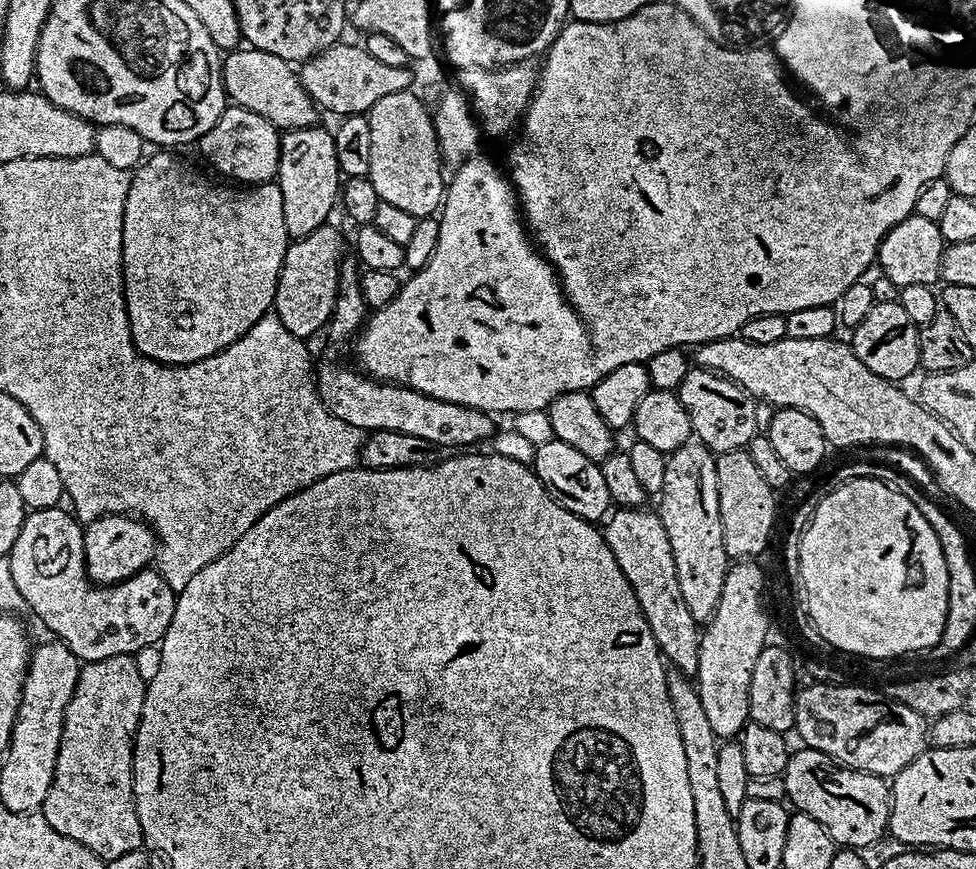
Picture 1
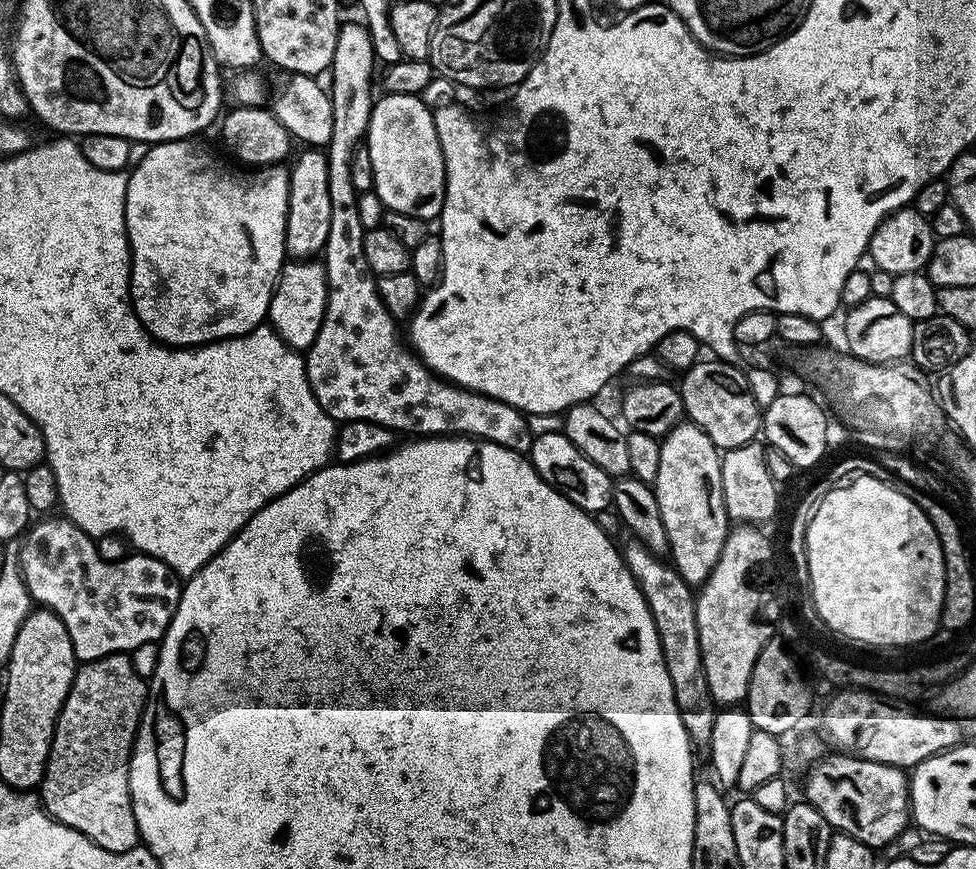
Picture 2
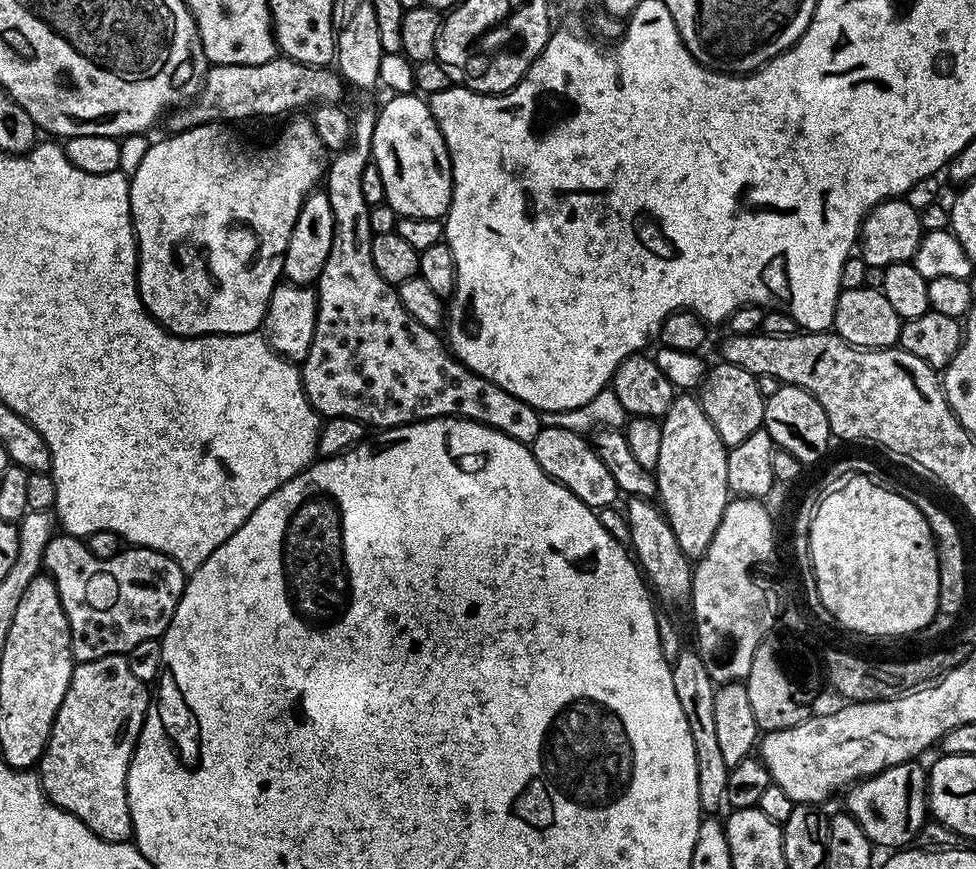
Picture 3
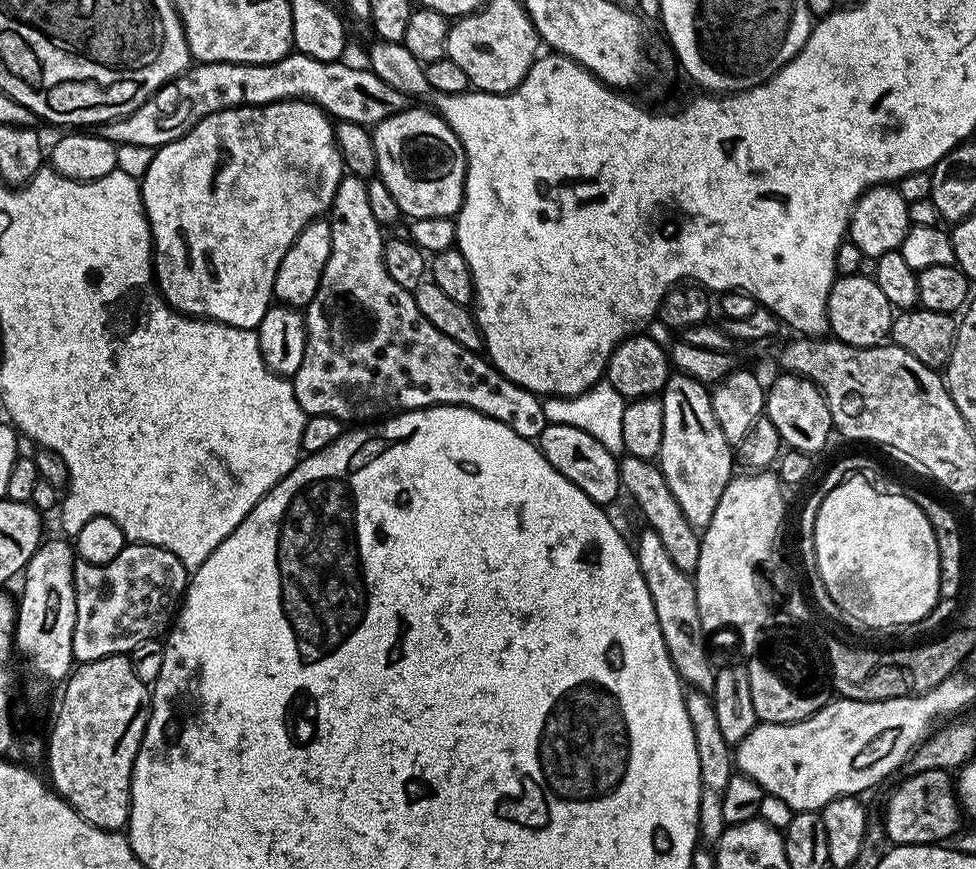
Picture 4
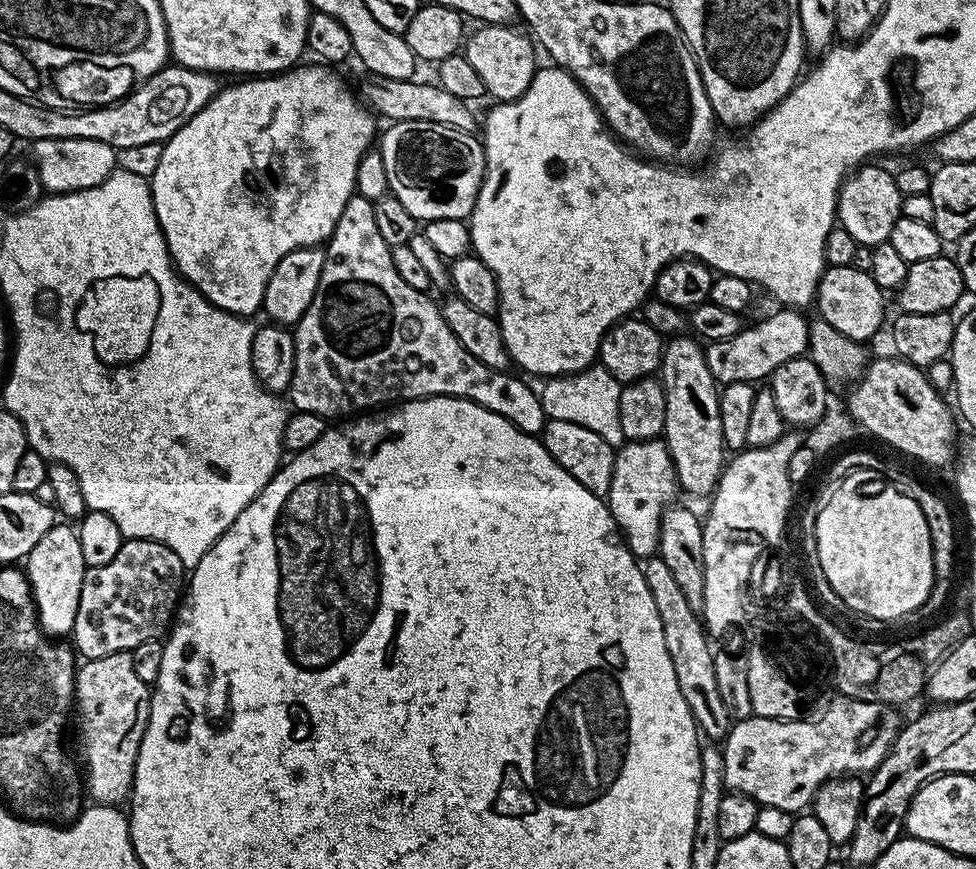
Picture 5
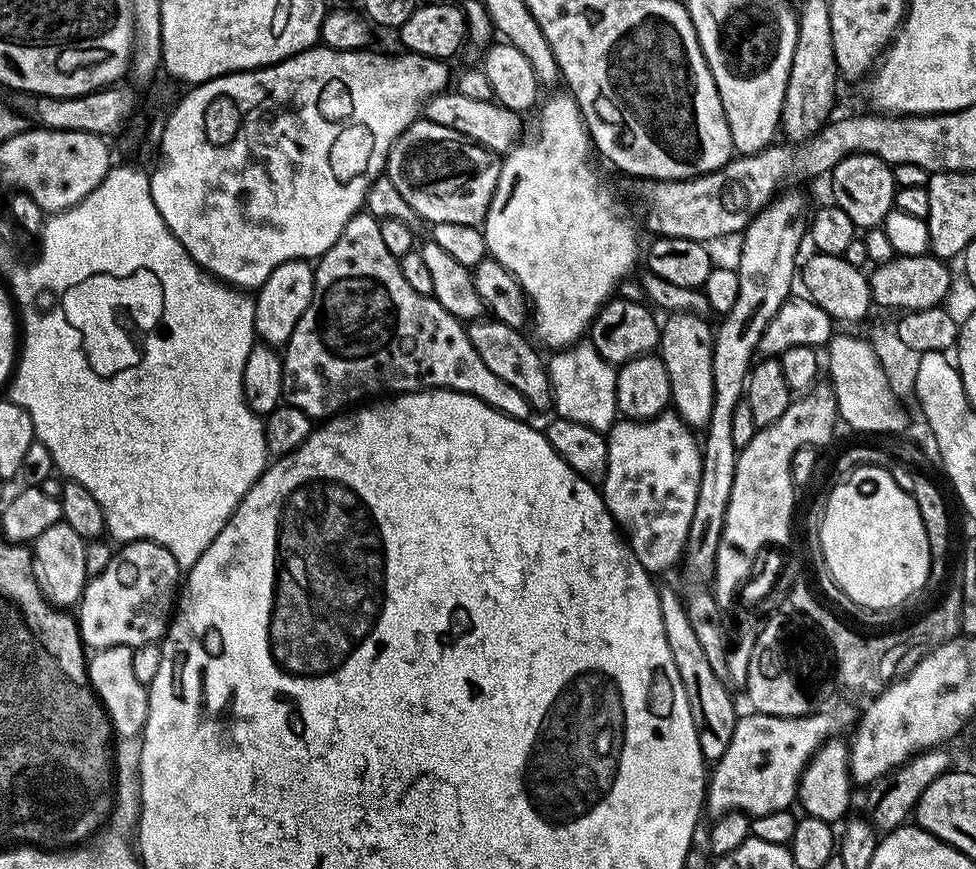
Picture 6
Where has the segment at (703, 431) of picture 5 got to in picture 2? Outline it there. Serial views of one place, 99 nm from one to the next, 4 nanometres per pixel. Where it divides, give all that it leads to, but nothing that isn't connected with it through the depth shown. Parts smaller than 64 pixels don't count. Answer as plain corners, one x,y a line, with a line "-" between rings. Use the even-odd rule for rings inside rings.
691,422
675,424
660,440
658,454
658,478
654,491
658,498
658,506
662,510
662,526
666,526
670,563
687,584
699,586
708,581
718,558
722,554
722,546
730,531
730,521
726,502
722,498
722,470
720,469
721,449
706,438
706,434

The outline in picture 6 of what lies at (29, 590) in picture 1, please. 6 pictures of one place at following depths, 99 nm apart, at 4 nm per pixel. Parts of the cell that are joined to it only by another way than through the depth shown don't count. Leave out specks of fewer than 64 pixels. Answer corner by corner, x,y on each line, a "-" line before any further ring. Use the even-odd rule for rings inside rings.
133,540
121,548
110,566
89,579
78,605
80,637
92,650
110,646
133,649
163,641
178,603
182,569
170,550
149,540

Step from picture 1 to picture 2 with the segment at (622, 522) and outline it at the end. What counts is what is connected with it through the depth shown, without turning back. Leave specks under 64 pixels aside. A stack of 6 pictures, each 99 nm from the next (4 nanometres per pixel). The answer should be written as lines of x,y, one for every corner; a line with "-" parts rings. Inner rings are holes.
628,538
622,544
624,564
642,590
646,606
654,618
658,638
662,646
662,658
666,662
666,674
670,674
670,686
674,690
674,702
686,726
688,739
697,749
707,749
710,730
714,730
714,718
718,705
710,694
710,682
706,682
706,670
702,666
702,650
696,617
697,593
676,573
667,559
655,556
641,540

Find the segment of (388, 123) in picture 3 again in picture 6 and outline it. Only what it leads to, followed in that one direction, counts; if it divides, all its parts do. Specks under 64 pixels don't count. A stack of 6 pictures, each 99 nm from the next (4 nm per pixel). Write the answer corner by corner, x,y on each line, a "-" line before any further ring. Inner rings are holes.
421,118
392,143
386,175
421,221
480,226
488,212
494,186
498,186
501,163
501,153
475,144
458,134
458,130

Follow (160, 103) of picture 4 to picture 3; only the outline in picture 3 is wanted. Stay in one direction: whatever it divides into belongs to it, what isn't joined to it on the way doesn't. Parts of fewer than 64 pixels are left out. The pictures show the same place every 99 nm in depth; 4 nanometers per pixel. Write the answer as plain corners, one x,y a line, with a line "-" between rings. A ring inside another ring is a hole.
287,58
261,64
214,64
204,77
204,87
199,96
167,117
167,131
175,134
199,124
248,120
251,116
280,116
283,112
295,113
300,110
295,108
303,104
340,104
344,91
346,85
339,71
328,66
315,68

